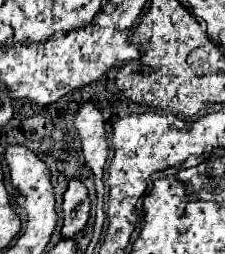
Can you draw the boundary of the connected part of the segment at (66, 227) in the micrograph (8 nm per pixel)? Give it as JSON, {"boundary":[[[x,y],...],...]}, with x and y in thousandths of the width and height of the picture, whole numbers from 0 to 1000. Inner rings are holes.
{"boundary":[[[316,709],[280,764],[280,937],[324,937],[396,858],[396,772],[387,740],[351,709]]]}

